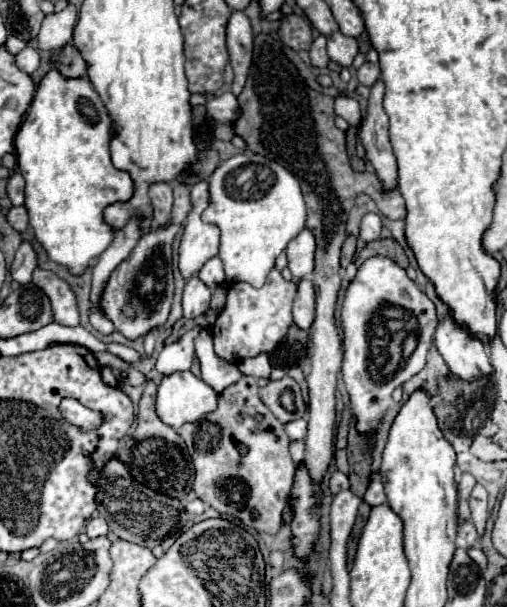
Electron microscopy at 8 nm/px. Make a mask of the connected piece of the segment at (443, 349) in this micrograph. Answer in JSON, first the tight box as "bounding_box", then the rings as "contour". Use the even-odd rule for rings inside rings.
{"bounding_box":[434,311,490,381],"contour":[[[452,311],[440,321],[434,343],[444,357],[448,369],[464,381],[474,381],[474,377],[482,377],[490,373],[490,357],[488,347],[482,339],[474,337],[472,331],[452,317]]]}

